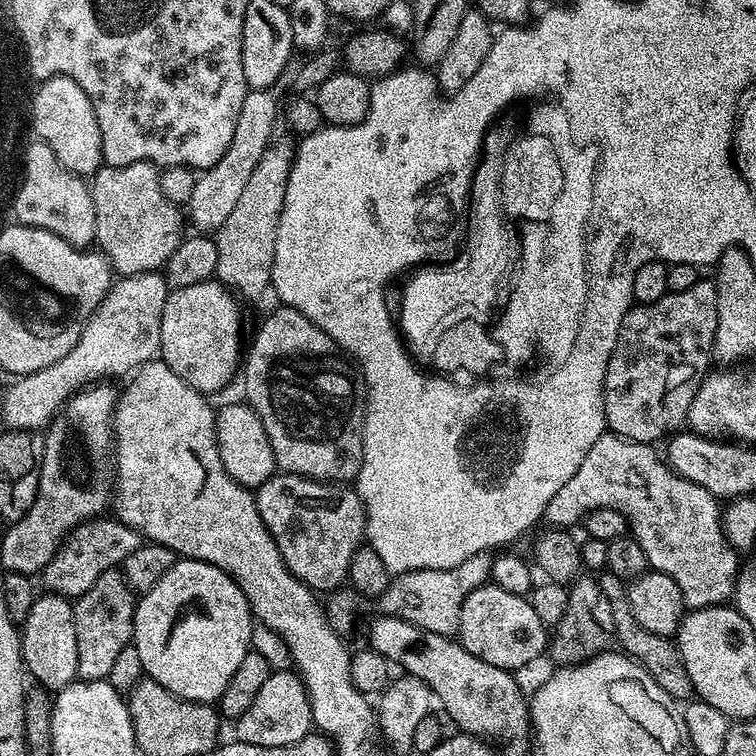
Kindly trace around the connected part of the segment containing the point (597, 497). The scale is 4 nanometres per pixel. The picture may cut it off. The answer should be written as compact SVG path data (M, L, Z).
M605 434L598 438L598 442L594 442L594 446L590 446L590 454L586 454L586 458L582 458L582 466L578 466L578 470L574 470L574 478L570 478L570 482L566 482L566 486L562 486L562 490L558 490L558 494L554 494L554 498L550 498L550 502L546 506L543 519L547 521L553 528L571 529L571 524L579 525L588 513L596 508L612 508L618 514L622 514L625 518L627 527L630 529L630 535L636 539L638 546L642 546L642 550L646 550L646 558L651 571L661 572L670 578L674 578L674 582L678 582L678 590L682 590L682 598L685 605L689 609L698 608L715 608L724 606L733 599L736 590L736 577L738 575L738 565L736 566L737 549L728 543L724 536L724 526L722 523L722 508L717 497L712 496L706 490L702 490L702 486L698 486L694 482L690 482L686 478L682 478L676 472L668 467L663 459L656 457L657 449L651 444L639 444L633 440L623 440L621 436L613 436Z

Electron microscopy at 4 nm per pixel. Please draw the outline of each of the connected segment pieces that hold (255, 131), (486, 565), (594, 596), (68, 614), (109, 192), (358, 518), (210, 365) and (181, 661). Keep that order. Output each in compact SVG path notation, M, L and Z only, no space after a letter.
M251 89L248 92L246 98L243 99L242 109L239 110L237 125L234 128L234 136L230 140L230 146L227 147L226 154L224 154L223 157L220 158L218 160L218 162L216 162L214 164L214 166L205 169L205 171L203 171L197 177L197 180L196 180L195 186L194 186L194 191L190 196L190 202L186 206L187 215L188 215L188 212L189 212L190 216L192 218L193 224L197 227L197 228L195 228L197 231L200 231L201 233L204 233L204 234L210 234L210 233L215 232L217 229L220 228L220 226L223 224L223 222L226 222L227 215L229 215L232 210L234 210L235 203L238 202L239 195L242 194L243 187L246 186L247 179L249 179L250 176L253 174L254 168L258 164L258 160L260 158L262 158L262 154L265 153L265 150L268 148L268 146L270 145L270 143L271 143L271 141L273 139L274 133L272 133L272 132L274 130L274 124L276 122L276 116L277 116L277 120L278 120L278 115L279 115L279 112L280 112L280 106L277 106L276 98L275 98L275 96L273 94L274 94L274 92L270 91L269 89Z
M479 552L453 568L413 568L410 572L393 575L388 589L378 597L379 611L385 616L401 616L439 636L455 637L460 630L462 602L474 590L489 583L492 575L492 556Z
M595 575L577 576L567 591L569 602L566 604L566 612L554 625L554 631L550 636L550 656L552 652L553 665L556 666L583 664L591 656L605 651L613 643L616 634L612 612L600 589L600 581Z
M55 594L37 595L30 614L22 621L20 657L29 677L45 691L55 694L77 679L78 638L74 626L73 601L67 596Z
M134 162L130 166L101 166L91 177L92 201L94 202L94 222L99 251L106 257L113 273L121 277L137 276L143 272L160 272L167 264L170 254L179 246L181 209L164 197L160 189L160 172L150 162Z
M273 474L266 482L262 482L260 488L255 489L254 495L258 514L266 530L270 530L288 569L317 594L331 594L337 591L349 579L352 559L366 540L368 519L364 513L364 503L360 501L355 487L311 480L308 476Z
M215 279L169 291L162 310L162 338L158 356L166 362L166 366L170 366L170 370L174 370L174 374L178 374L178 378L182 378L182 382L194 386L194 390L213 394L219 388L226 387L235 372L237 375L242 360L242 344L240 348L240 308L236 303L237 297Z
M177 559L176 565L153 586L150 591L139 597L134 626L132 627L131 647L138 650L142 658L144 676L158 682L166 690L183 700L196 700L200 704L212 704L219 701L226 690L234 670L252 646L254 617L248 600L240 587L231 580L218 566L210 566L201 560Z

